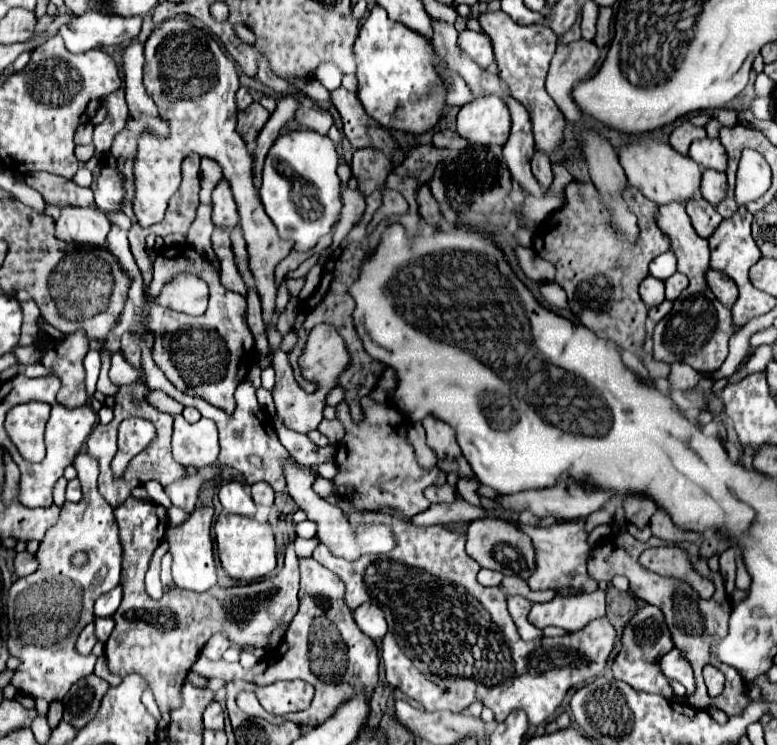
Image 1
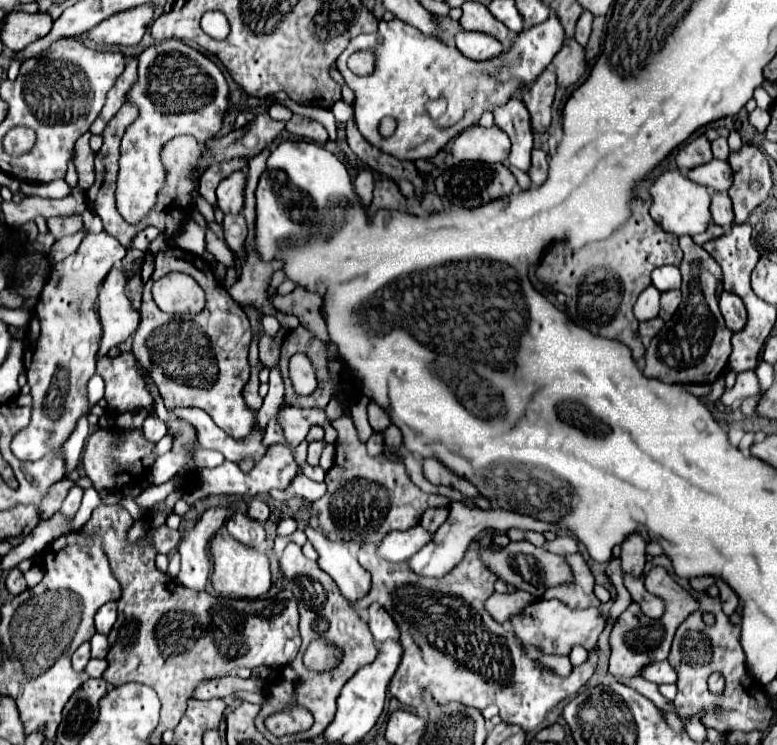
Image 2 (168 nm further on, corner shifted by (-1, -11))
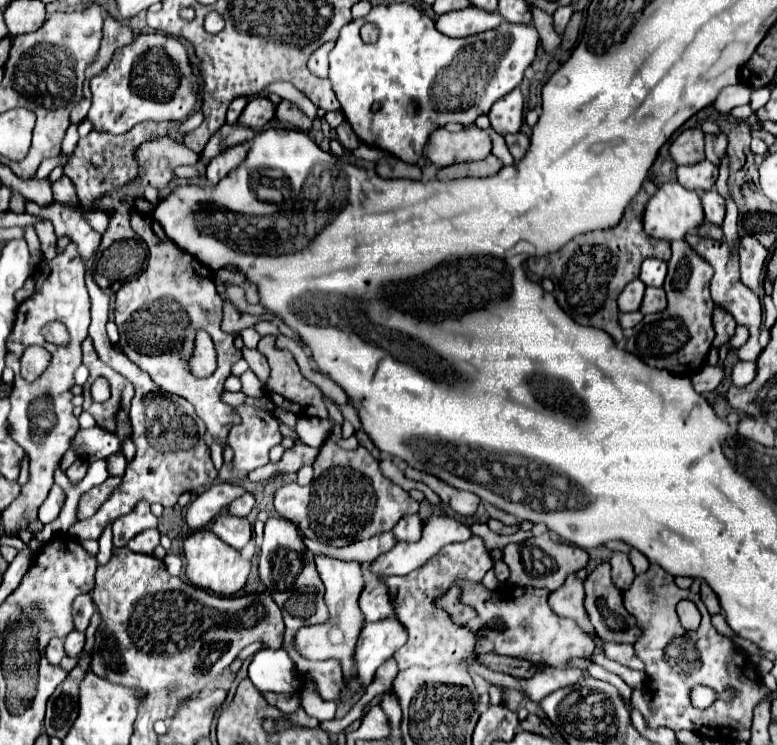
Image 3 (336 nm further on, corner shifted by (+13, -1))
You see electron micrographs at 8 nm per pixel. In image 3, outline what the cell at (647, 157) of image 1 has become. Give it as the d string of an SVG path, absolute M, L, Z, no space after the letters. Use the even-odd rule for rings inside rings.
M678 182L664 184L650 198L644 212L644 230L652 238L682 240L686 232L704 222L702 204L696 192L688 192Z

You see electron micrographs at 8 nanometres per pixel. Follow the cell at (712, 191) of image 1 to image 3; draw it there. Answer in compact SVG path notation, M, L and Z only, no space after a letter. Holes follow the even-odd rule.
M712 188L710 192L702 192L702 194L700 194L700 200L702 200L702 206L704 206L706 220L708 220L710 224L722 226L722 220L724 220L724 214L726 214L726 202L724 202L724 198L716 192L716 188Z

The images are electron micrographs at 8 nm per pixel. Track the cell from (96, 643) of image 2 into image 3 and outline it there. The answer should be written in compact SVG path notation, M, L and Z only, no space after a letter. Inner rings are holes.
M70 632L66 638L64 638L64 650L68 656L80 656L82 650L84 650L84 632Z

